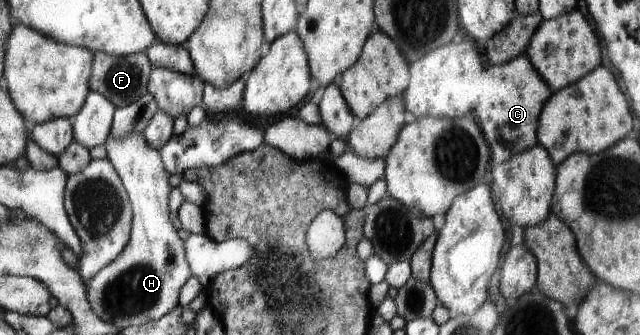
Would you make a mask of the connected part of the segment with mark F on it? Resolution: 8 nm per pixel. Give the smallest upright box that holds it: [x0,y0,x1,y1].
[89,52,151,108]

